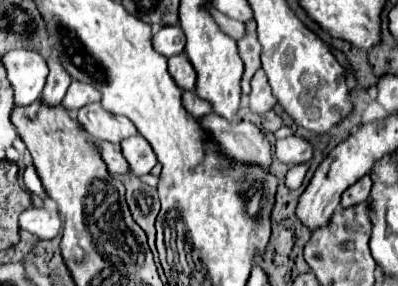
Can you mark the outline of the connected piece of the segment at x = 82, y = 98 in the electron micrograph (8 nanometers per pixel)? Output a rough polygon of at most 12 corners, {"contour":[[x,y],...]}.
{"contour":[[73,80],[63,106],[77,112],[85,104],[99,102],[99,90]]}

